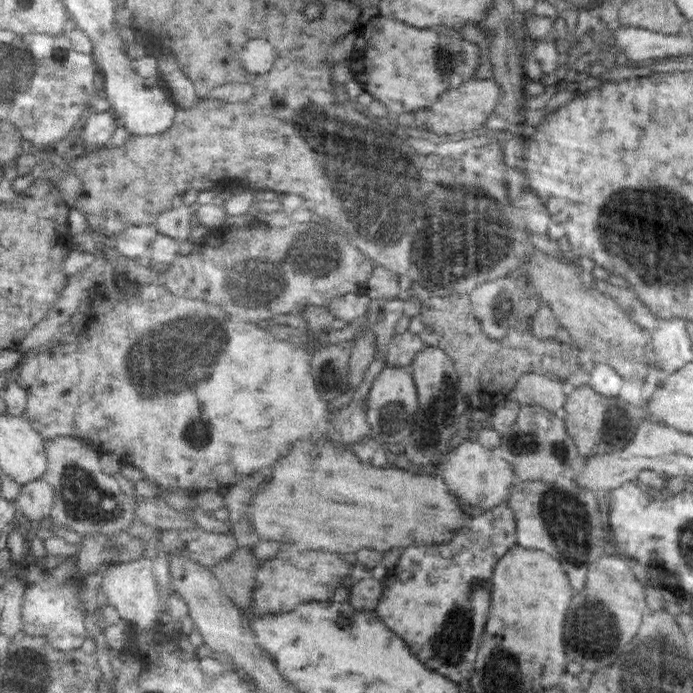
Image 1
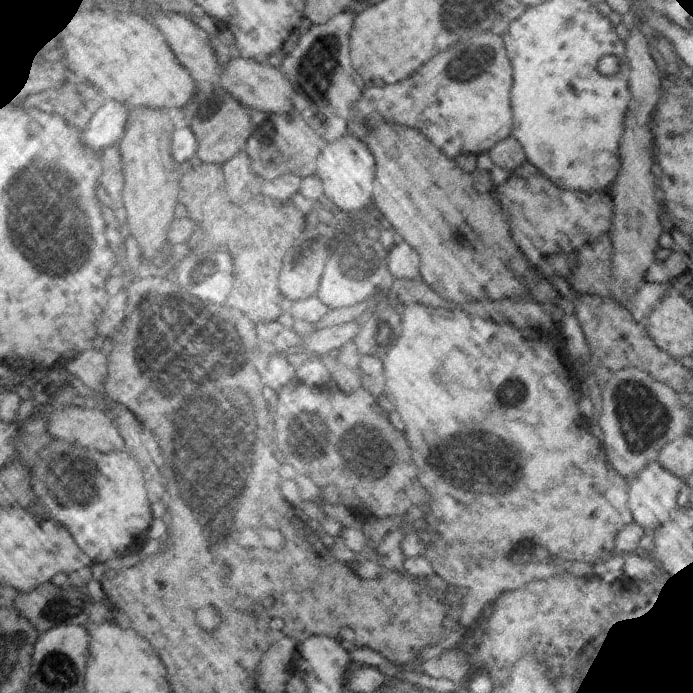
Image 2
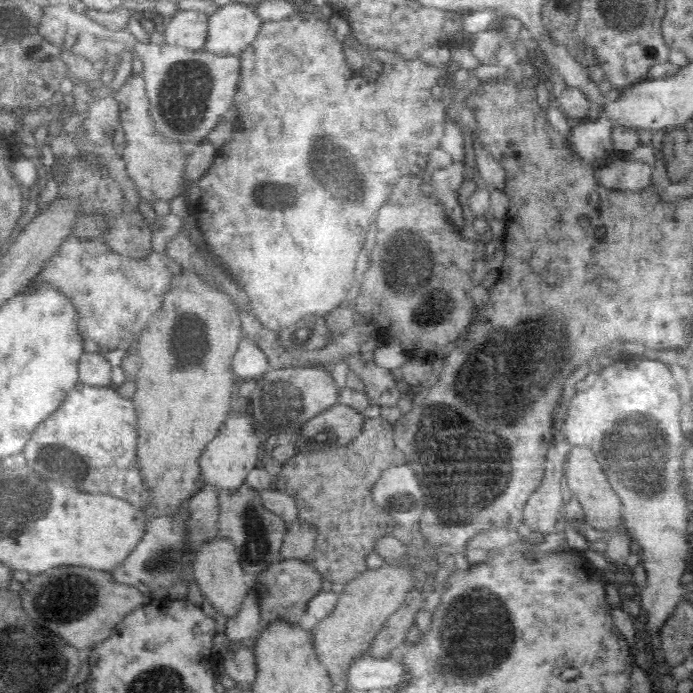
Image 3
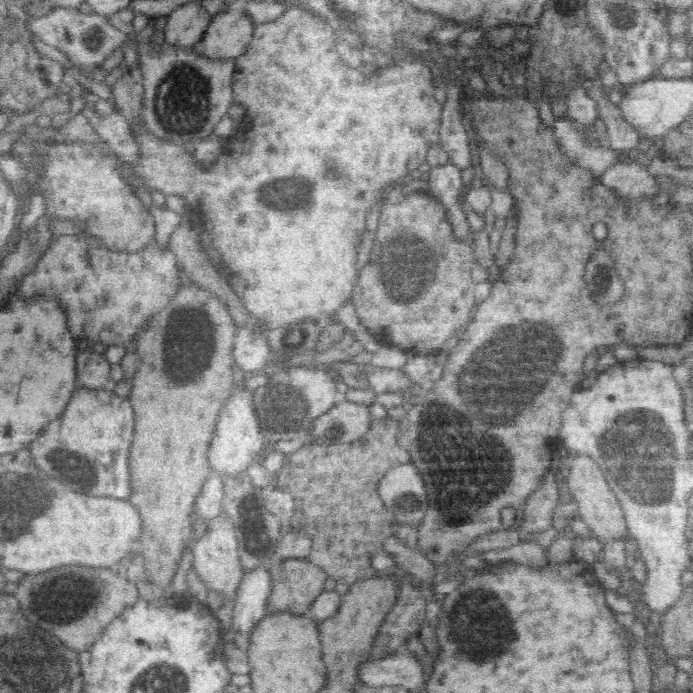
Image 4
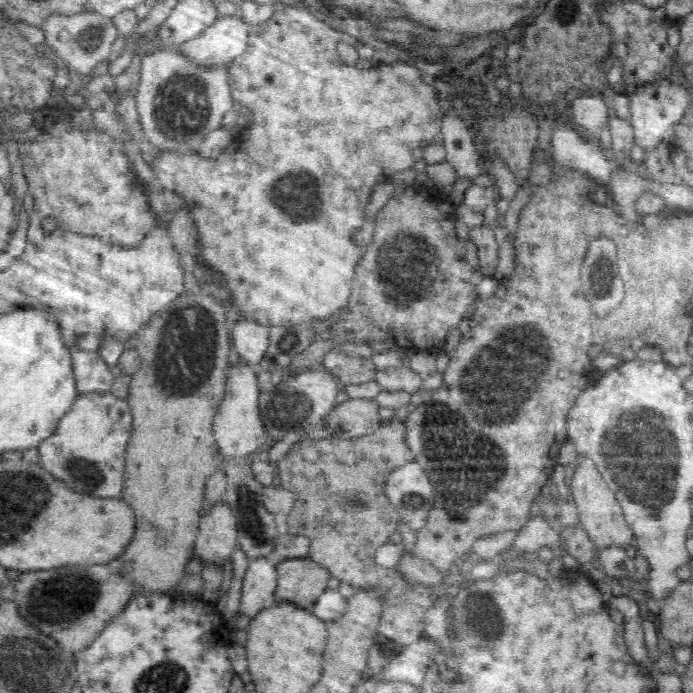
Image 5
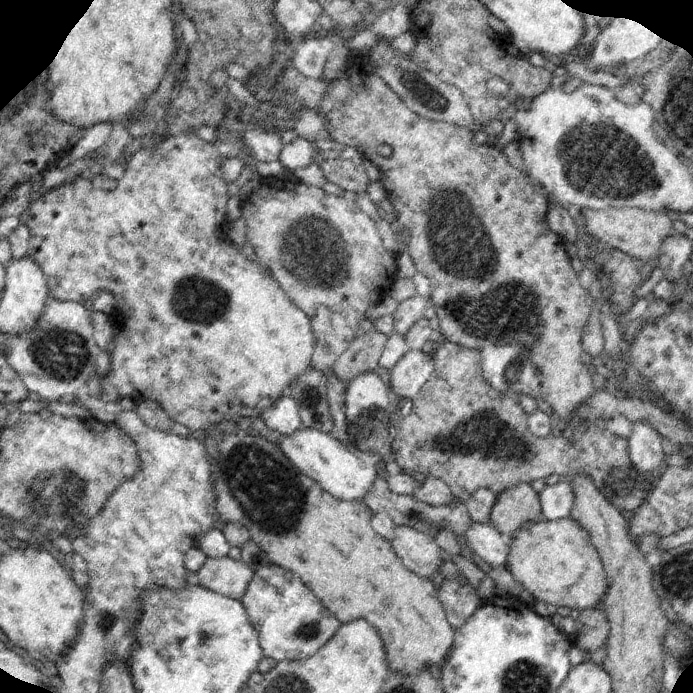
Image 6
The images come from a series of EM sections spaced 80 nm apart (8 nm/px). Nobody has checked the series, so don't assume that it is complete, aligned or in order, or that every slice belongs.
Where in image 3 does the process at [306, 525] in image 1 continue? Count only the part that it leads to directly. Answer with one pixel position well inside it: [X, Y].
[186, 351]

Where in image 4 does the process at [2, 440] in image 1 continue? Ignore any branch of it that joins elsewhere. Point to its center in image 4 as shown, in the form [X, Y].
[231, 32]

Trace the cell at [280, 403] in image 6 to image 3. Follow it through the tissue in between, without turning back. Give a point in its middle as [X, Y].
[249, 363]

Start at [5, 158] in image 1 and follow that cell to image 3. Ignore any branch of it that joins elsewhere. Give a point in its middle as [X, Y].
[561, 14]

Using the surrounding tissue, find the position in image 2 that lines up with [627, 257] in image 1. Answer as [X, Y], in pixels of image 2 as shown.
[84, 215]

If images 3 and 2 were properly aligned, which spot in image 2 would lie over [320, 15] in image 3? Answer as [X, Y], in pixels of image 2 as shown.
[600, 561]

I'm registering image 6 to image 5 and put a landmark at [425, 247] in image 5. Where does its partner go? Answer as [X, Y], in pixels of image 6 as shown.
[308, 226]

